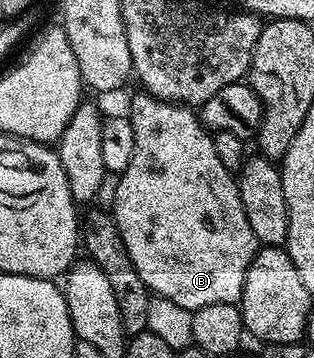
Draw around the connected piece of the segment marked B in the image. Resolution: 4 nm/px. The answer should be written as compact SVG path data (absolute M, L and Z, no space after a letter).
M139 92L131 100L128 117L132 124L132 132L136 135L136 145L132 148L132 161L128 163L128 168L124 168L118 175L112 213L116 228L120 232L120 240L124 240L124 248L128 248L128 256L132 260L136 272L140 272L140 280L144 280L151 295L172 300L173 303L190 311L199 310L208 304L241 303L246 273L252 260L258 255L260 243L256 240L256 236L252 236L252 227L248 225L248 216L244 216L244 204L240 200L235 175L228 168L224 168L220 156L216 156L216 144L211 131L203 126L201 117L191 107L183 106L177 102L165 102L159 98L153 98L151 94L145 92Z

